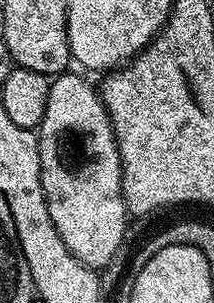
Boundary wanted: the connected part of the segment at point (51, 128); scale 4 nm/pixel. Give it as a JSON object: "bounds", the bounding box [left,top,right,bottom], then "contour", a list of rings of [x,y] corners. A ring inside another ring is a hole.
{"bounds":[36,70,128,270],"contour":[[[67,70],[51,79],[50,93],[48,94],[48,107],[44,110],[44,118],[39,122],[36,129],[38,137],[38,149],[40,150],[40,170],[42,171],[42,193],[46,195],[48,214],[68,250],[78,259],[79,262],[88,268],[101,270],[112,261],[112,254],[115,254],[118,247],[123,243],[124,224],[128,215],[126,201],[122,199],[122,163],[118,153],[118,143],[114,137],[114,125],[110,122],[110,114],[106,110],[106,103],[102,101],[99,89],[94,88],[82,76],[77,76],[74,70]]]}

